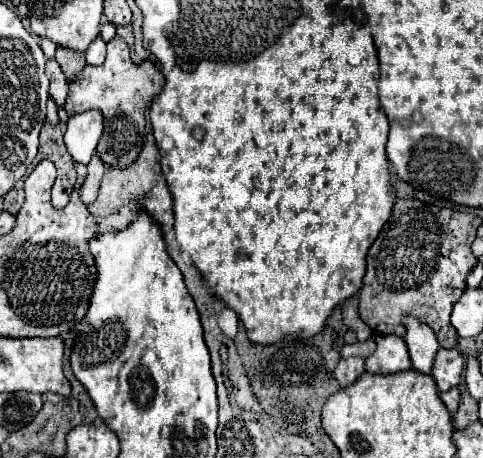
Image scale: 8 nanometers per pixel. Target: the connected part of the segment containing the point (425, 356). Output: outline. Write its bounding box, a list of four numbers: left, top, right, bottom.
[404,317,440,375]

